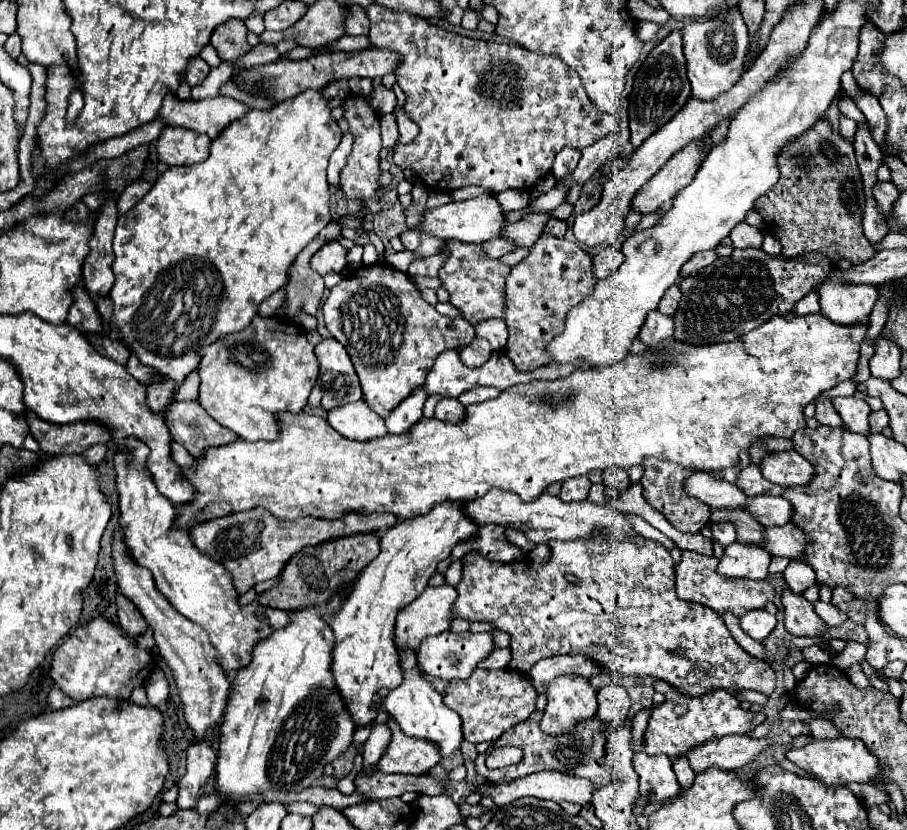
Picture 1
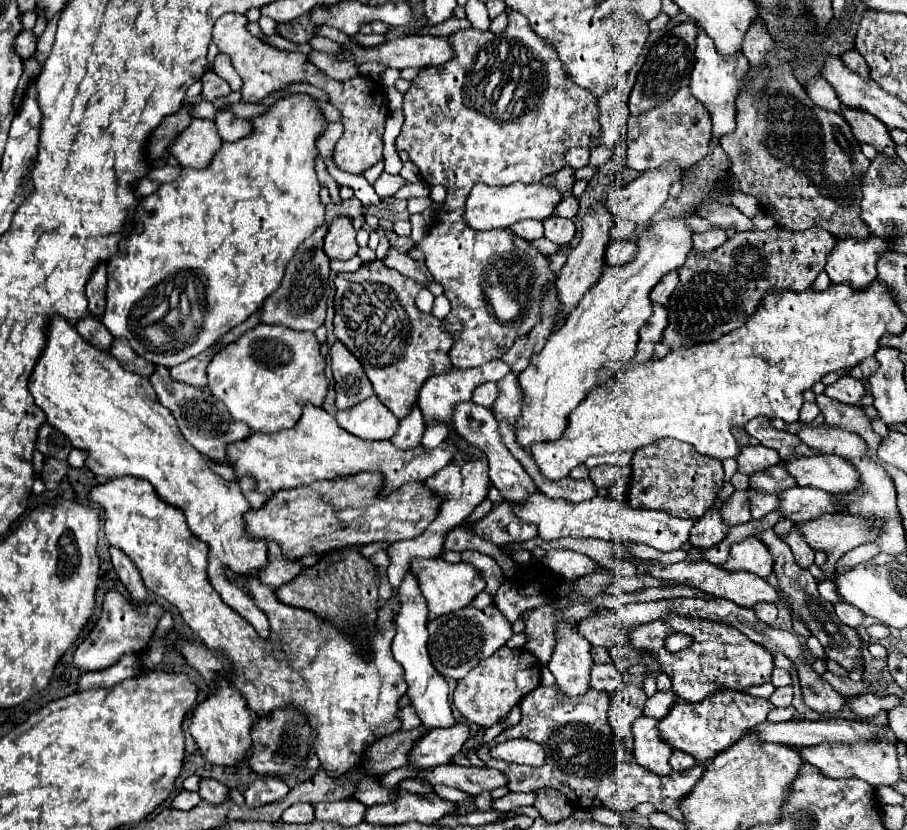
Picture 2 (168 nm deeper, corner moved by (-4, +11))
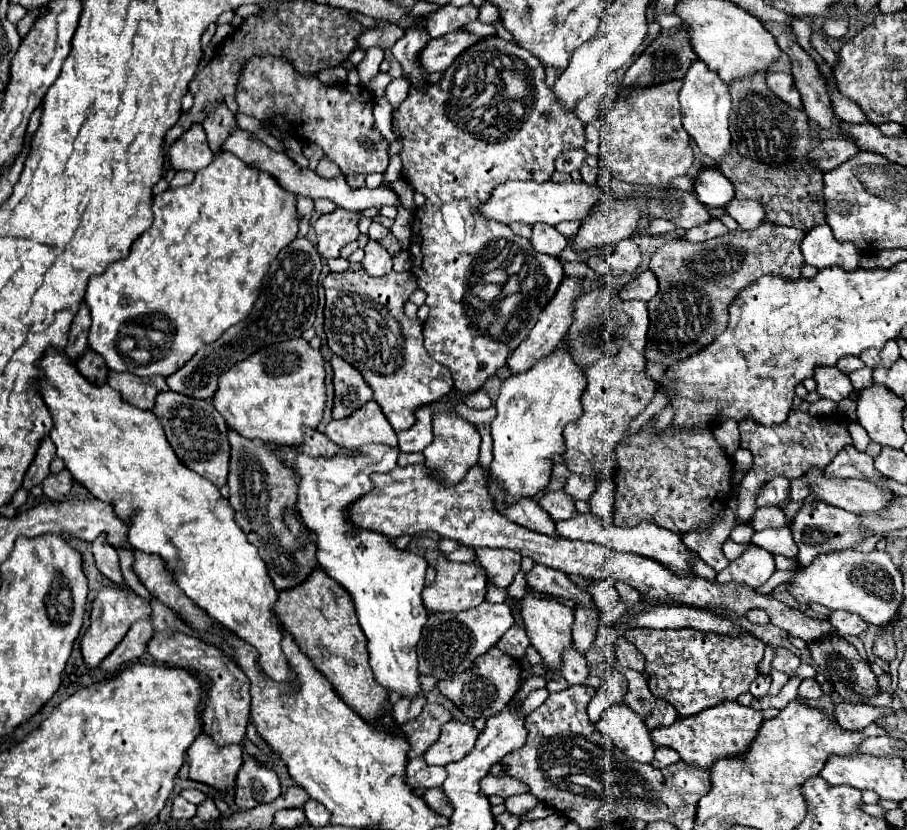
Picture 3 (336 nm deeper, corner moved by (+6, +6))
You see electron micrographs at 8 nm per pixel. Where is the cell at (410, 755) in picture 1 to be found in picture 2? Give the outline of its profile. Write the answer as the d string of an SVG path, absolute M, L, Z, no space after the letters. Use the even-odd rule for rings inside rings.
M454 723L446 729L432 729L410 751L410 763L424 769L450 763L452 757L460 753L468 737L470 729L466 723Z

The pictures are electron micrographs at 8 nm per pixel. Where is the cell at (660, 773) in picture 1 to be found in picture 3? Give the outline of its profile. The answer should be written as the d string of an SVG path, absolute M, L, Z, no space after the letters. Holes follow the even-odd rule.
M610 706L598 722L598 730L618 750L628 754L636 762L650 764L654 760L656 746L650 738L650 730L646 728L644 720L628 706Z

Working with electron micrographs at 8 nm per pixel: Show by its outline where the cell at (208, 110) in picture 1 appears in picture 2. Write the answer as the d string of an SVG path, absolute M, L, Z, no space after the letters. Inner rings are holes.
M224 109L224 111L218 113L216 127L218 127L218 133L220 133L222 141L238 141L238 139L242 139L242 137L246 137L246 135L252 133L252 121L238 119L228 109Z

